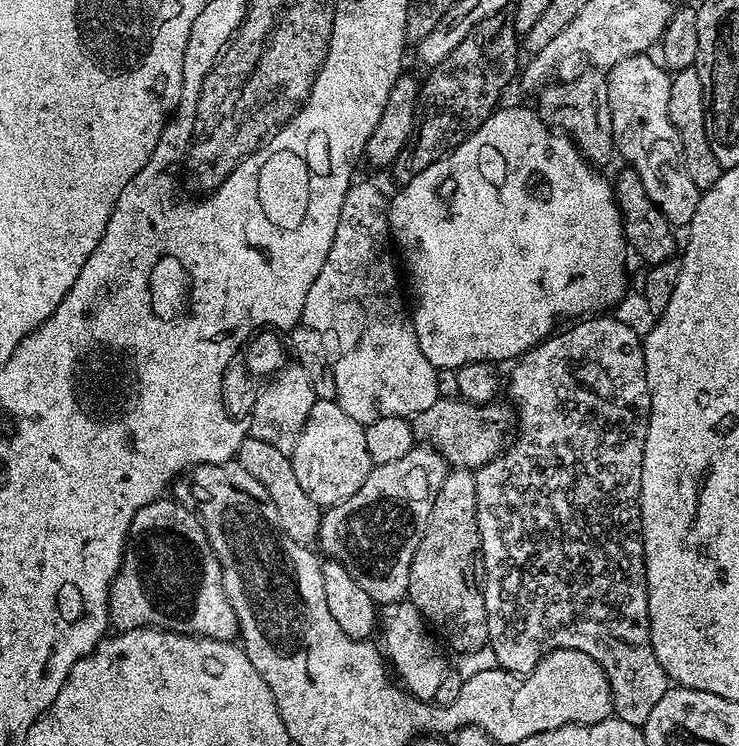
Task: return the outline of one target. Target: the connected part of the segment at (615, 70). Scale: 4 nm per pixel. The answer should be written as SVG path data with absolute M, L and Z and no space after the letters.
M637 54L630 58L622 58L618 63L607 69L606 75L608 77L608 104L612 109L610 110L610 118L612 119L612 142L617 153L620 152L625 156L627 163L635 170L642 178L642 186L646 186L646 194L650 198L650 202L654 202L654 206L658 206L658 210L662 210L664 217L674 226L687 226L694 218L694 210L700 201L700 193L702 189L694 186L694 181L690 178L690 174L686 174L686 162L682 158L682 142L678 138L678 130L674 130L674 122L670 122L670 82L672 76L666 71L663 63L651 60L651 55Z

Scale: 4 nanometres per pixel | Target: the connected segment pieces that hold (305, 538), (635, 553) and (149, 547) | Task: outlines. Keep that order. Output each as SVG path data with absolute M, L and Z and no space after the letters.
M248 434L236 451L235 459L247 472L254 474L258 482L262 482L266 494L270 494L270 502L274 502L274 510L278 510L278 522L285 534L299 544L315 545L320 534L322 508L314 502L314 498L310 498L310 494L306 494L306 490L302 490L294 474L291 455L270 446L270 442L262 442L262 438Z
M592 314L587 318L581 319L579 322L573 323L563 332L557 331L555 334L543 340L541 344L536 344L529 352L525 352L511 365L512 373L506 376L506 392L512 395L510 399L511 407L514 409L515 415L518 417L518 431L515 433L514 439L509 443L508 447L495 456L489 464L484 464L476 473L476 485L478 486L478 534L480 535L480 554L482 557L482 580L484 590L484 601L486 602L486 618L488 619L488 642L487 645L492 648L497 656L499 667L504 668L508 672L526 673L534 670L534 666L538 666L540 657L543 653L553 652L559 648L569 648L570 650L582 650L582 654L590 654L590 658L594 658L594 662L598 662L598 666L602 666L602 670L608 679L608 685L612 691L612 706L614 715L619 720L625 720L637 726L643 726L646 718L650 718L650 710L654 710L654 706L662 699L662 694L666 694L666 690L670 686L668 676L662 670L662 666L658 662L658 658L654 654L654 646L650 642L650 618L648 617L648 583L646 582L646 570L644 569L644 538L640 534L640 487L642 486L642 454L646 446L646 430L648 429L648 419L650 418L650 394L648 393L648 383L646 382L646 362L644 361L644 345L642 343L641 333L635 332L630 325L624 320L615 320L612 314Z
M161 498L146 506L142 506L142 510L138 510L130 522L128 541L124 544L124 557L120 563L119 570L116 572L116 576L112 579L112 585L108 591L108 618L111 627L115 629L116 632L129 632L135 628L161 628L164 632L177 632L183 636L205 636L206 638L214 638L215 640L235 641L240 627L236 621L234 610L226 598L226 590L222 586L220 563L216 555L212 552L206 530L200 525L200 517L189 505L188 509L186 505L179 504L176 500L168 499L169 498Z

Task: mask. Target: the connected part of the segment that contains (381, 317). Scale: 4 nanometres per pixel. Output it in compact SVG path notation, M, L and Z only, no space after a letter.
M353 183L348 189L346 198L342 202L342 214L338 214L338 230L334 230L334 242L330 242L330 254L326 254L326 262L322 262L322 270L318 270L318 278L314 278L314 286L310 286L310 294L306 294L306 306L304 307L304 315L302 324L305 328L318 328L328 330L328 327L335 322L338 327L344 328L348 324L347 316L355 310L356 304L360 308L364 308L364 312L368 317L364 320L364 329L360 332L360 337L349 346L345 352L335 353L332 361L332 373L334 374L334 386L336 387L336 403L342 406L342 410L346 410L346 414L350 414L350 418L354 418L354 422L359 424L369 424L378 418L390 418L391 416L403 416L411 418L417 416L422 410L426 410L429 406L434 406L436 400L441 399L438 390L438 378L436 377L438 369L430 362L426 362L426 354L422 354L422 346L418 346L418 334L414 334L414 326L409 309L404 309L404 296L400 293L400 276L396 273L396 264L392 261L392 252L394 256L394 248L390 243L390 229L388 226L388 202L389 197L384 196L384 192L376 184L360 184Z

